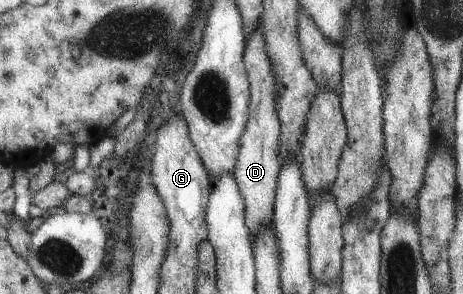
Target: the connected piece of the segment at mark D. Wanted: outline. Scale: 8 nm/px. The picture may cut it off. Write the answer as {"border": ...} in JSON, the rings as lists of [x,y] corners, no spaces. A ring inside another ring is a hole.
{"border":[[[255,29],[246,39],[244,52],[242,53],[244,70],[249,82],[250,100],[248,103],[248,118],[238,139],[239,151],[232,171],[233,179],[237,184],[245,206],[244,222],[245,227],[248,227],[252,241],[253,235],[271,221],[276,177],[281,166],[278,156],[280,125],[274,110],[274,99],[276,97],[274,83],[276,80],[264,45],[265,40],[262,32]]]}

